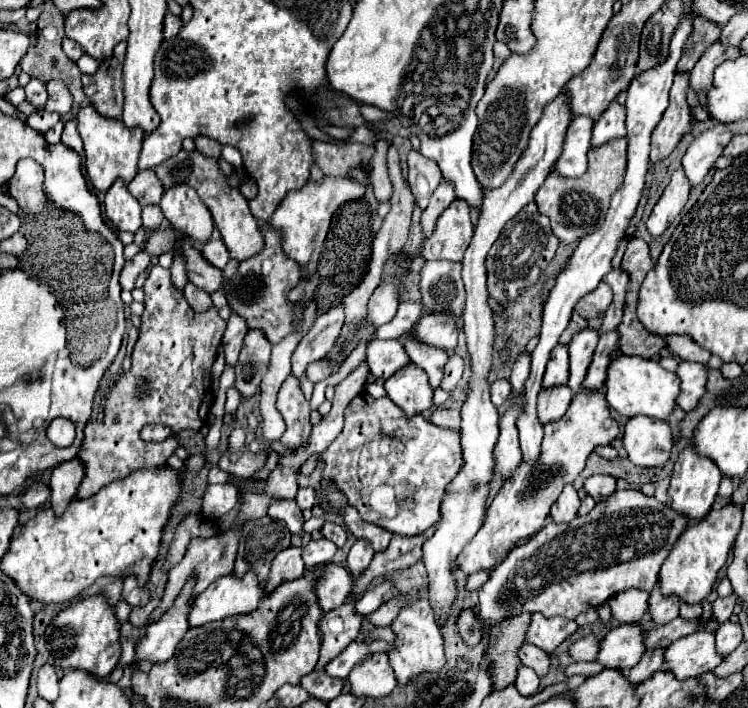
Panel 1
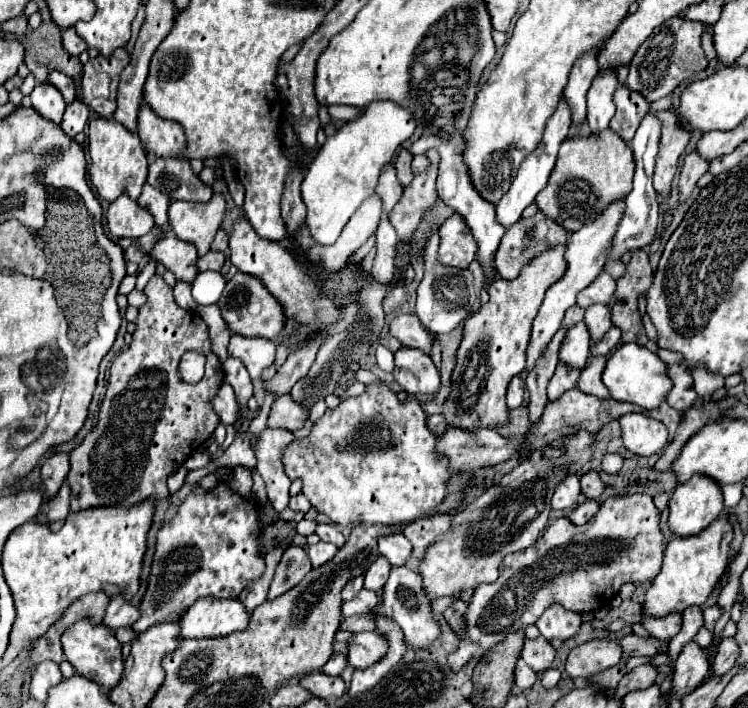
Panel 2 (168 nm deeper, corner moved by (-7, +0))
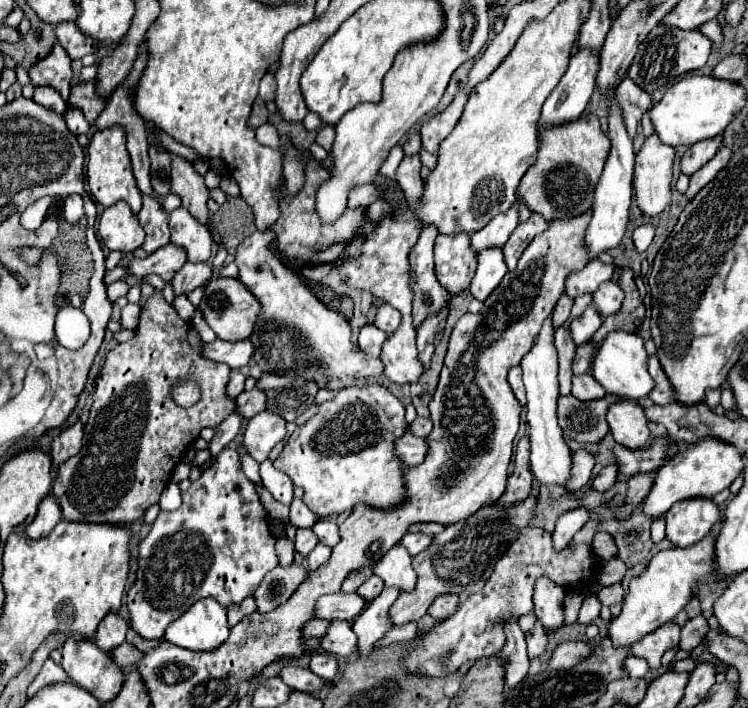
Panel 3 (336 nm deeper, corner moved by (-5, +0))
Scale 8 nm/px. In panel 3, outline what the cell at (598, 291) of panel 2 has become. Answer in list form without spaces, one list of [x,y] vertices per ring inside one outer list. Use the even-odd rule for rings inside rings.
[[[592,261],[588,263],[582,271],[572,273],[566,279],[566,293],[576,299],[584,293],[594,293],[596,287],[600,287],[600,283],[610,281],[614,277],[614,265],[604,265],[602,261]]]

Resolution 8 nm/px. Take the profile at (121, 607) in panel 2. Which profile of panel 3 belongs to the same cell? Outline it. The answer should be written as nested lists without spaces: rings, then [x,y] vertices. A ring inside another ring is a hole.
[[[108,613],[102,621],[100,627],[96,629],[94,641],[102,651],[112,651],[114,647],[118,647],[120,643],[124,643],[128,631],[128,619],[120,617],[118,613]]]

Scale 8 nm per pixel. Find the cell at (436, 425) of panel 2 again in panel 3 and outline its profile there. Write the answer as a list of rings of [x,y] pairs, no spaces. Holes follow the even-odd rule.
[[[416,417],[414,423],[410,425],[410,431],[418,437],[428,437],[432,431],[432,421],[428,417]]]

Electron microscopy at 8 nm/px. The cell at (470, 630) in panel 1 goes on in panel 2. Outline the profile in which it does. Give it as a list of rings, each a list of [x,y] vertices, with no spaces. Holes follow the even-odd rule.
[[[456,599],[446,611],[444,611],[444,619],[450,623],[450,629],[456,635],[462,635],[464,631],[464,611],[466,611],[468,603],[464,603],[462,599]]]

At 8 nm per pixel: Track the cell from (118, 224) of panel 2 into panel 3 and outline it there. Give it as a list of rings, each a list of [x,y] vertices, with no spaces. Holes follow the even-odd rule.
[[[118,201],[102,213],[98,233],[108,249],[124,253],[138,249],[144,241],[144,227],[140,227],[140,221],[124,201]]]

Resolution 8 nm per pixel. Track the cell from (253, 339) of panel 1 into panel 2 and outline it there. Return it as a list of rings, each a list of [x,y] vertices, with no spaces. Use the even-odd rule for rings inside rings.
[[[232,335],[228,353],[230,353],[230,357],[240,359],[244,363],[244,367],[248,369],[250,377],[256,379],[268,365],[274,363],[276,343],[270,339],[262,339],[262,337]]]

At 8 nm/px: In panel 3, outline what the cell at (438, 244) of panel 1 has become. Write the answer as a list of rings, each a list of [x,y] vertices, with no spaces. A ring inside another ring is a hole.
[[[438,235],[434,243],[436,277],[448,293],[464,291],[476,271],[476,253],[470,247],[470,235]]]

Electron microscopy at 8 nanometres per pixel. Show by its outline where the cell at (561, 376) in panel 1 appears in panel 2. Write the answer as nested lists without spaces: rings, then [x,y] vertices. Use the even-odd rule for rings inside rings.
[[[580,321],[568,329],[562,349],[560,349],[560,361],[582,369],[590,357],[588,349],[590,349],[590,333],[588,333],[586,323]]]

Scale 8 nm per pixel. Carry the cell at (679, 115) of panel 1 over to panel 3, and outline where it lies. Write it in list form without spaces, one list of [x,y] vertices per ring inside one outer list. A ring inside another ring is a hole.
[[[652,133],[640,153],[634,167],[636,201],[642,213],[658,215],[672,203],[672,165],[676,149],[660,143]]]

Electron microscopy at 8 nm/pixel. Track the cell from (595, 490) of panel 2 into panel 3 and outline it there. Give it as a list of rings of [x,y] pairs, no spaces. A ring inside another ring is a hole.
[[[580,449],[580,451],[576,451],[572,455],[572,461],[574,461],[574,465],[572,465],[572,477],[568,479],[566,489],[572,491],[572,493],[576,493],[582,487],[586,487],[586,483],[590,481],[592,469],[594,469],[594,457],[588,451]]]

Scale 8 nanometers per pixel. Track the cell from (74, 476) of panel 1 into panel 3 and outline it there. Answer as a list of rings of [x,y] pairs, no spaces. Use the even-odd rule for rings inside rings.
[[[48,495],[40,507],[38,507],[38,515],[34,517],[34,521],[26,527],[26,535],[32,539],[42,539],[44,535],[48,535],[52,531],[52,527],[56,527],[56,523],[62,519],[60,515],[60,505],[56,503],[54,495]]]

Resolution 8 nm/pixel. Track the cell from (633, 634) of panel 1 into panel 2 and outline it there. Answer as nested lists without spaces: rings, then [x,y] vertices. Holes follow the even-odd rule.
[[[592,639],[578,647],[574,647],[566,659],[566,673],[574,681],[584,681],[606,667],[612,667],[622,659],[622,651],[618,651],[618,641],[612,639]]]

